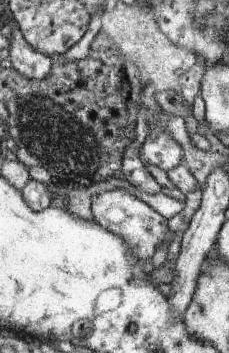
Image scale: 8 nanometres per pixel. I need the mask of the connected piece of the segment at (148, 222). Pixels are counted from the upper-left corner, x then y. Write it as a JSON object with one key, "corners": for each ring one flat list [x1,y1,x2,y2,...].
{"corners":[[114,189,91,196,91,210,95,220,107,230,122,236,131,248,131,254,142,263,151,259,165,240,173,240,173,233,167,228,167,218,155,212,149,204,133,196,128,190]]}

